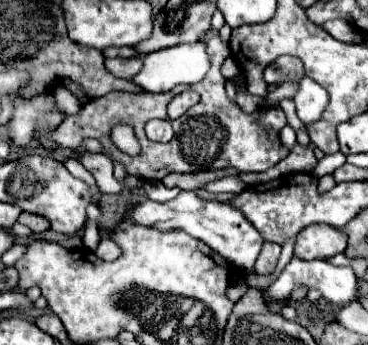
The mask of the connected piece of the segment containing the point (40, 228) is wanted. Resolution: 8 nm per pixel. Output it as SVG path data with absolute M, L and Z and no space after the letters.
M20 213L18 217L18 223L30 227L34 233L44 233L50 229L50 223L46 221L46 217L40 217L40 215L34 215L34 213Z

